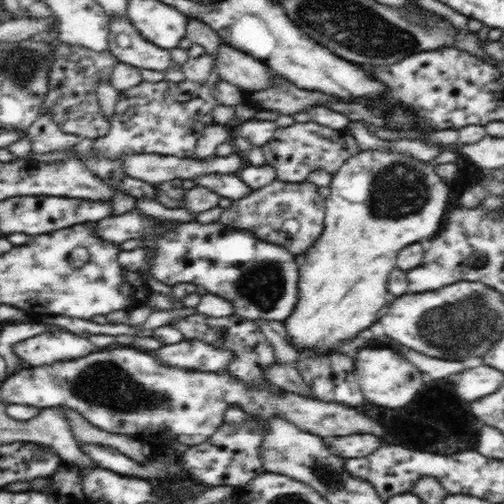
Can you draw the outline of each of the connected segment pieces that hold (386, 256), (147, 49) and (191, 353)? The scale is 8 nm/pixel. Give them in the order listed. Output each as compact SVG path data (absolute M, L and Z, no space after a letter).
M386 149L358 150L332 174L331 193L326 199L324 230L320 244L312 244L304 252L306 264L298 268L298 304L294 312L284 320L283 333L289 343L307 352L306 355L329 355L332 349L354 338L361 330L372 326L380 308L386 302L386 285L392 268L396 268L396 256L408 244L426 240L440 228L444 213L454 199L448 192L450 186L434 171L430 163L410 157L402 151Z
M126 17L109 19L109 52L120 62L148 70L179 68L171 60L171 50L147 42Z
M182 340L178 344L170 344L170 346L162 346L160 348L160 363L164 363L166 367L168 365L174 365L174 367L192 369L196 368L198 371L208 371L208 372L220 372L222 369L226 368L232 360L234 360L234 352L230 349L216 348L216 346L210 346L202 340Z

